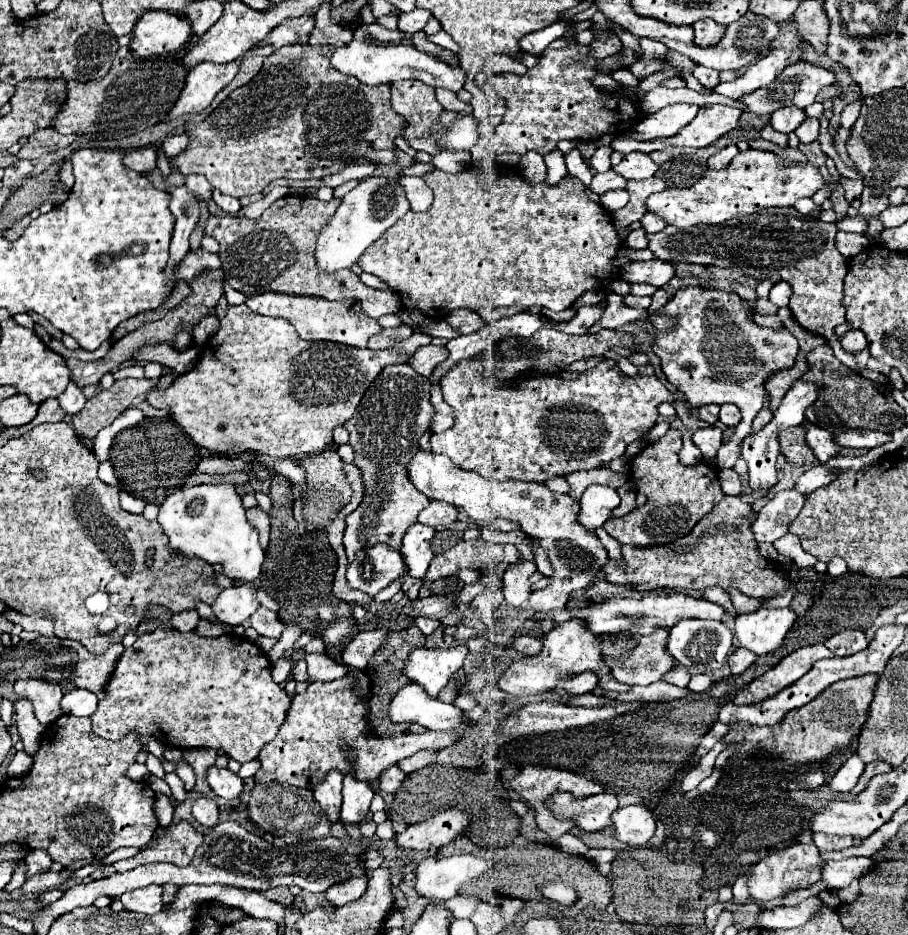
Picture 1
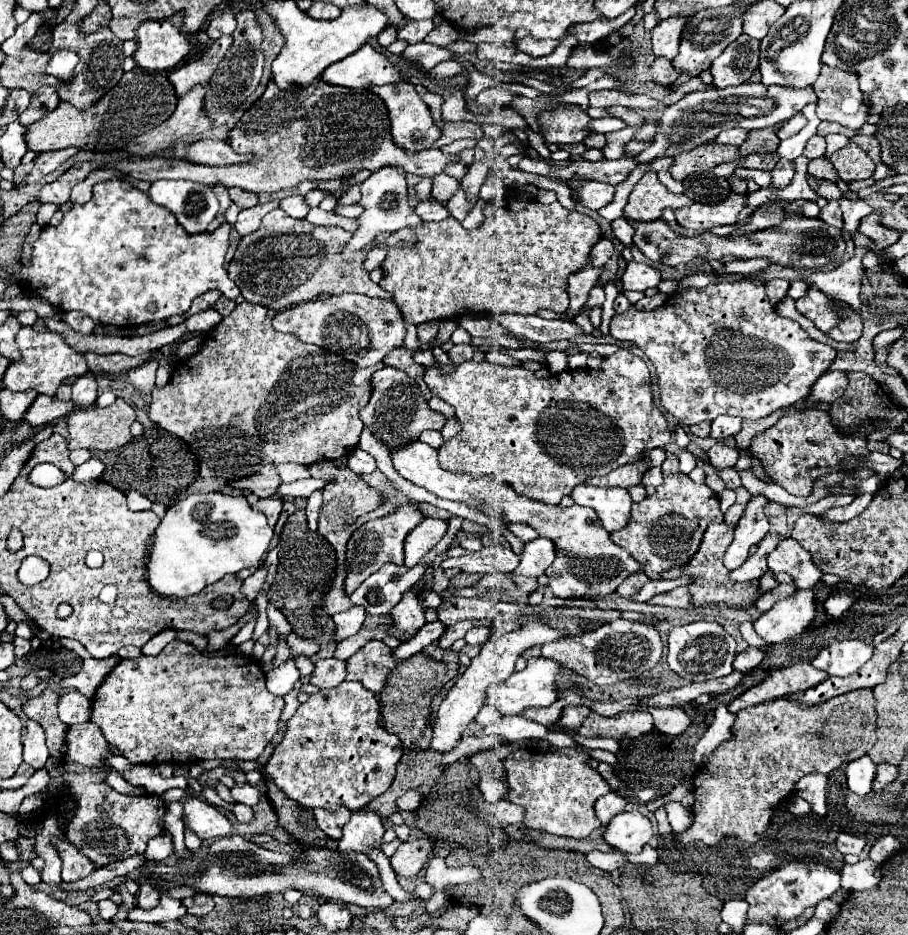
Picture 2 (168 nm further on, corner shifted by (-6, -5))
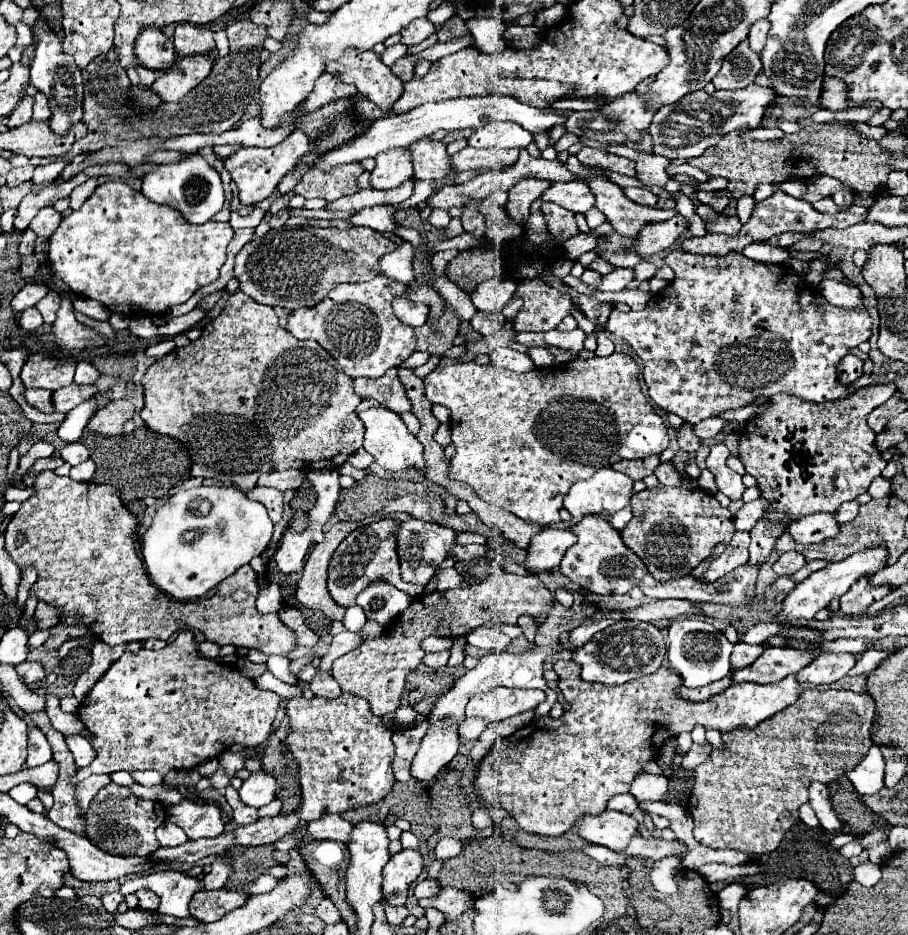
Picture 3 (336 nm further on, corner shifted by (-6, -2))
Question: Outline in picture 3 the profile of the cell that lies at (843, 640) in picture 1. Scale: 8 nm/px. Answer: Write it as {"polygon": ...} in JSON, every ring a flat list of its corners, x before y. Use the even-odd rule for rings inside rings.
{"polygon":[[850,652,820,654,806,668,802,668,796,676,798,676,798,682,810,682,816,686,832,684,844,678,854,664,856,664,856,658]]}

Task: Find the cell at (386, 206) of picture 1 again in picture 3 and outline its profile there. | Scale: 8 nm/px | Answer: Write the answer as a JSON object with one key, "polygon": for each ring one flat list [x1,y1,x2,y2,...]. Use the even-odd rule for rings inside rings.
{"polygon":[[392,148,376,156,376,168,370,174,374,190,390,190,412,178,412,156,408,148]]}

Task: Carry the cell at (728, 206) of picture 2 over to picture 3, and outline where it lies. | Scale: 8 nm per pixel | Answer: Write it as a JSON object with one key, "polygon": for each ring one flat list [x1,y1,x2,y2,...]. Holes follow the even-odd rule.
{"polygon":[[676,214,672,220,648,224,644,232,634,240,636,254,650,256,662,250,668,250,684,232,688,232,688,218,682,214]]}

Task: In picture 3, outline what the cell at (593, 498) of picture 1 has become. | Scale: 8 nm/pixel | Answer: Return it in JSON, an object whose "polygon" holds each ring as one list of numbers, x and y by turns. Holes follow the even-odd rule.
{"polygon":[[602,468,598,474,594,474,590,480,576,482,570,492,564,498,564,508,574,516,582,518,584,514,598,514,606,516,610,526,616,530,622,530,630,520,632,520,632,510,630,510,630,498,632,498,632,480,626,474,614,472,612,468]]}

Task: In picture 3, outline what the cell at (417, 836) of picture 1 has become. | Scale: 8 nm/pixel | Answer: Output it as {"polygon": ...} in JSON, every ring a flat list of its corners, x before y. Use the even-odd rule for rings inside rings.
{"polygon":[[404,848,390,858,382,872,384,876,382,894,388,904,392,906,406,904,408,888,422,874,422,864,424,856,420,854,420,850,414,848]]}

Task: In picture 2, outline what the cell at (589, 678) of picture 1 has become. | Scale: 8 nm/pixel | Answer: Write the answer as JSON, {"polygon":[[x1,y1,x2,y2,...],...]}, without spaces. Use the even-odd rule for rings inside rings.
{"polygon":[[616,619,616,621,604,623,596,631,570,637,570,639,562,637,554,643,542,645,542,657,550,657,562,667,586,677,594,685,612,685,616,681,640,677,650,669,654,669,662,657,662,639,656,627],[600,645,602,645,602,657,600,657]]}

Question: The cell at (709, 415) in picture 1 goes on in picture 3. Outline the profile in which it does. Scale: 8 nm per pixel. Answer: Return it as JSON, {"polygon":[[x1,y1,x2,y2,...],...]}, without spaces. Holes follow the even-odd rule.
{"polygon":[[684,422,678,432,678,444,686,452,696,452,700,448,700,438,694,434,694,428,688,422]]}

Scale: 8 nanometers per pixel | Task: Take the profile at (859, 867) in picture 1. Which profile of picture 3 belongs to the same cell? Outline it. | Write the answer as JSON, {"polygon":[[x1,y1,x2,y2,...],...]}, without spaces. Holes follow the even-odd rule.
{"polygon":[[864,862,864,864,858,864,854,868,854,880,862,886,874,886,878,880,880,880,880,866,878,864,870,864,870,862]]}

